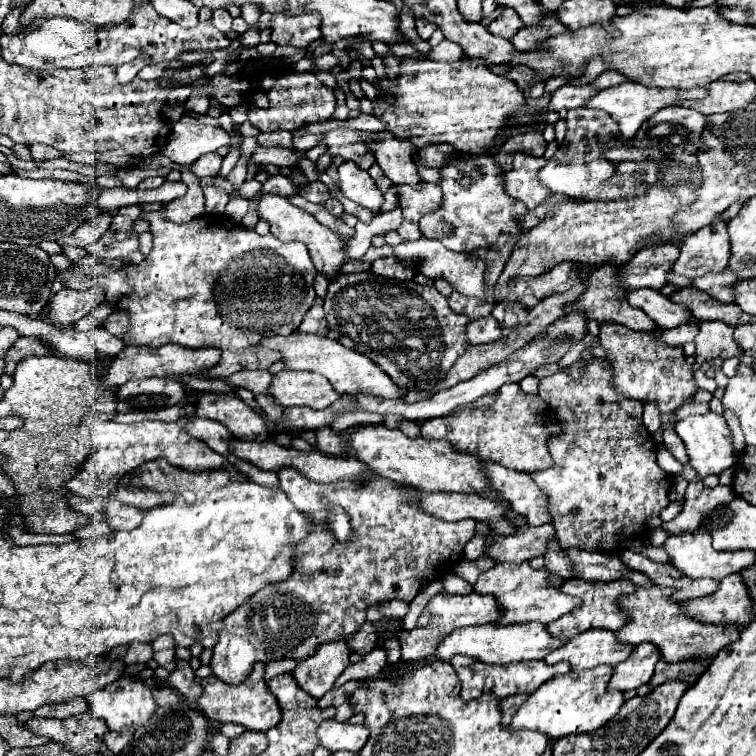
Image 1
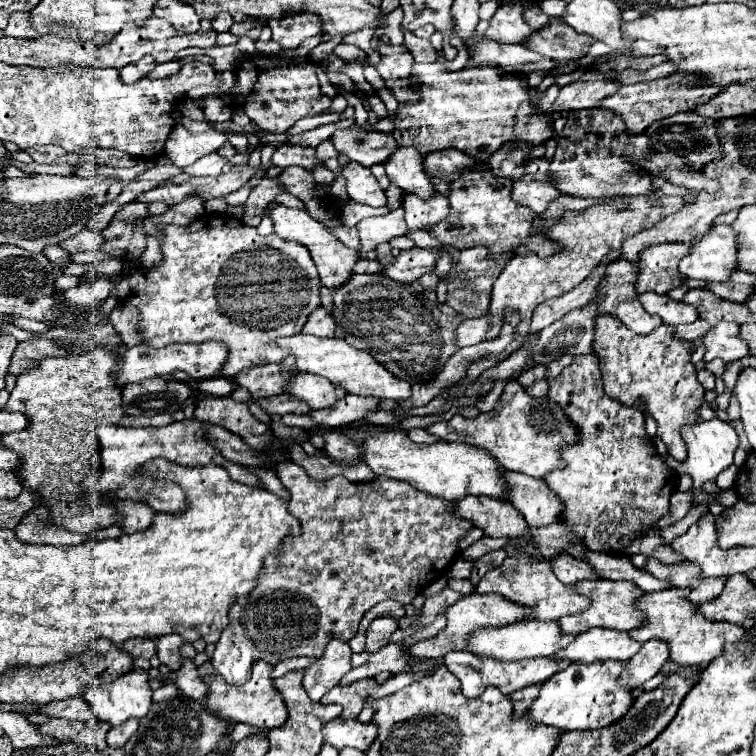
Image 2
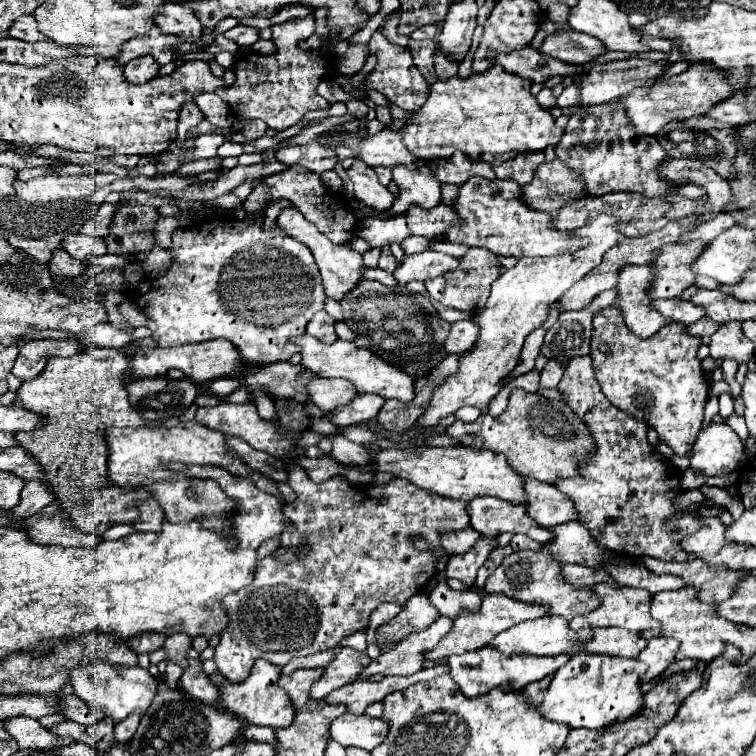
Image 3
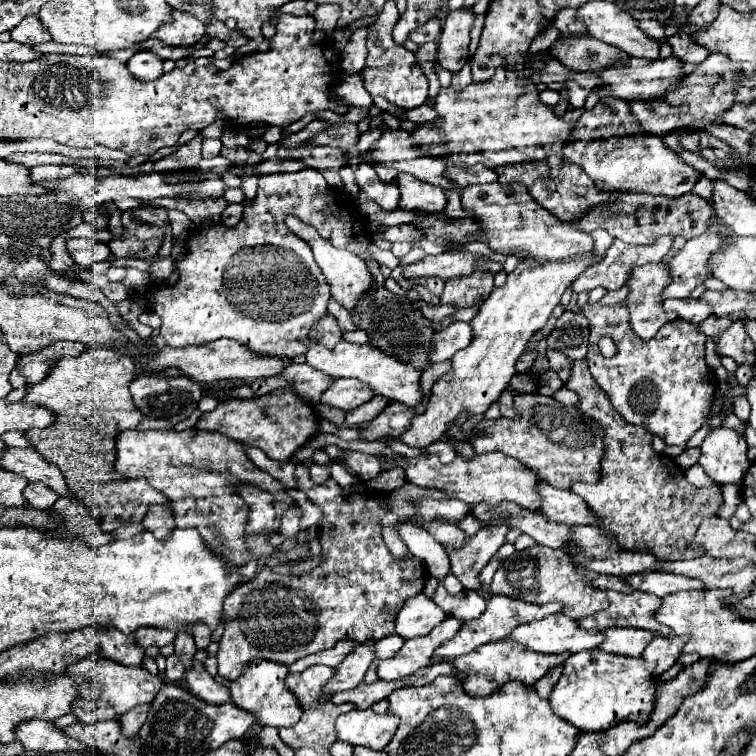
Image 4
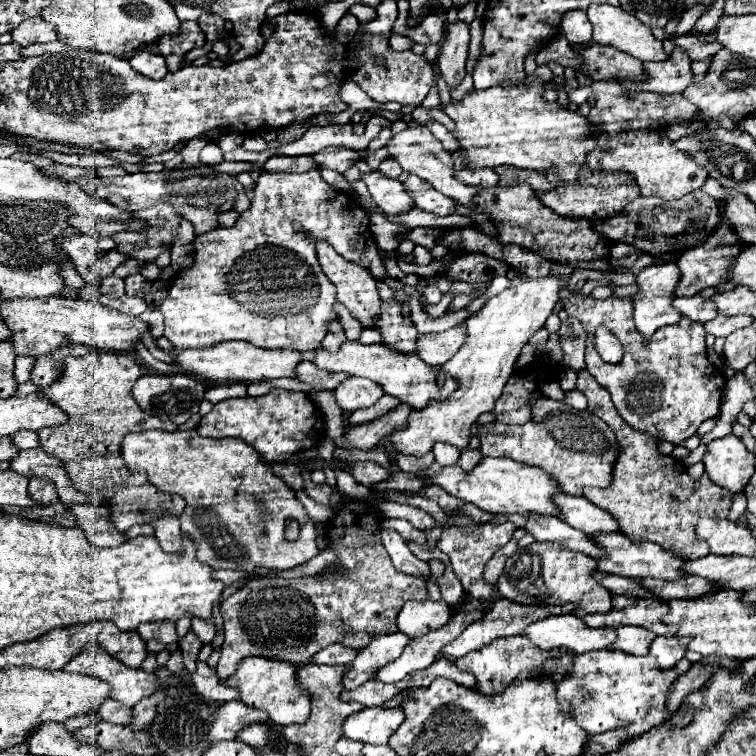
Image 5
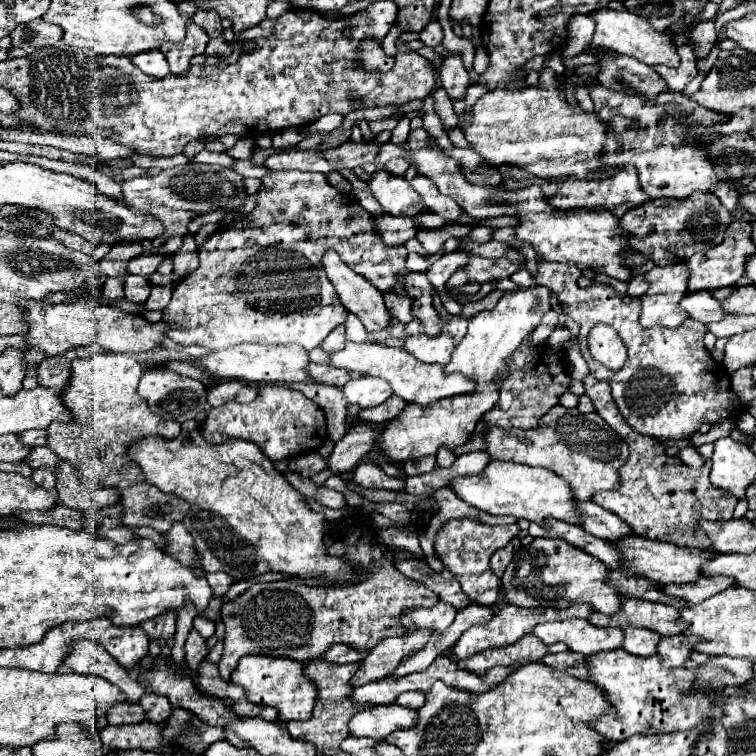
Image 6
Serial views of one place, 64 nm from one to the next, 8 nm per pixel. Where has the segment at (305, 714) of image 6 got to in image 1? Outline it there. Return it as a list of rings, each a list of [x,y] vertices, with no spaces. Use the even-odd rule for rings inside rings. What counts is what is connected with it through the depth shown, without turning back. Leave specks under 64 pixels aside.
[[[254,664],[250,676],[238,684],[238,686],[230,686],[224,684],[222,680],[216,680],[216,676],[208,676],[198,680],[200,686],[204,688],[202,696],[196,700],[196,706],[200,708],[200,712],[214,722],[234,722],[244,726],[246,730],[260,730],[266,732],[268,728],[276,726],[280,722],[280,708],[276,704],[276,698],[268,692],[268,686],[262,678],[264,674],[264,664]]]

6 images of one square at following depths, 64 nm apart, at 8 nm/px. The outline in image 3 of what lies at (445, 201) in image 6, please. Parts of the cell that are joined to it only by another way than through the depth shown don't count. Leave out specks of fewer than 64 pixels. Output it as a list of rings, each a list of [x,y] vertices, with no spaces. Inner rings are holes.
[[[416,160],[416,168],[408,168],[404,164],[398,164],[392,168],[392,180],[400,188],[398,200],[392,204],[392,208],[383,211],[387,214],[406,212],[410,206],[422,206],[432,208],[440,204],[440,182],[430,172],[428,164],[424,160]]]

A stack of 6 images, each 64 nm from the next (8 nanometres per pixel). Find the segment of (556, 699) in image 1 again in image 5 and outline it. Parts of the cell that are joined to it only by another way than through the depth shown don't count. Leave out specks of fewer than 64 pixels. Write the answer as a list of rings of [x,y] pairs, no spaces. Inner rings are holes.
[[[592,650],[574,656],[570,670],[558,684],[558,704],[568,710],[588,734],[632,726],[632,736],[638,736],[670,720],[670,716],[666,716],[666,692],[676,678],[678,674],[674,670],[660,672],[652,656]]]

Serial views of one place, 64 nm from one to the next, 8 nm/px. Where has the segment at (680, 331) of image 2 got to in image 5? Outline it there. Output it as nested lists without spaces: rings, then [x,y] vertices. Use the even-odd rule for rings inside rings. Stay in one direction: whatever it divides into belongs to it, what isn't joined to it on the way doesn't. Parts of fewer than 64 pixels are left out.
[[[716,316],[714,320],[706,322],[704,328],[712,336],[728,336],[736,328],[746,328],[752,324],[752,316]]]

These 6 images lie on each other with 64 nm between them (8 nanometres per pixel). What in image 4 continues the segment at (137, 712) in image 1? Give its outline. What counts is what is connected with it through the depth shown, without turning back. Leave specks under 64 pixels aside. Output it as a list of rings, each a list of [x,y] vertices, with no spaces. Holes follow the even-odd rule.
[[[90,656],[90,658],[84,658],[84,660],[76,662],[76,664],[70,664],[68,670],[66,670],[66,674],[68,676],[80,676],[82,680],[94,682],[94,688],[82,690],[82,698],[92,700],[92,702],[104,700],[104,702],[108,702],[116,710],[118,716],[126,714],[134,706],[150,704],[154,700],[156,692],[162,686],[162,678],[152,676],[146,668],[142,668],[142,666],[122,666],[122,664],[114,664],[112,660],[104,660],[102,656]]]

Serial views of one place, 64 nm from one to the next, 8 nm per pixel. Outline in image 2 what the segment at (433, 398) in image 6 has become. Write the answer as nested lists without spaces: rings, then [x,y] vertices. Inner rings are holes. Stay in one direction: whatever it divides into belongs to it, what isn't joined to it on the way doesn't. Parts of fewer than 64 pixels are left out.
[[[299,333],[296,336],[291,336],[290,341],[293,342],[293,348],[290,349],[291,354],[296,356],[296,368],[300,372],[324,376],[332,384],[346,390],[348,394],[374,396],[378,400],[406,400],[406,398],[410,398],[410,384],[406,380],[396,380],[368,352],[348,346],[342,338],[320,338],[320,336],[304,336]]]

